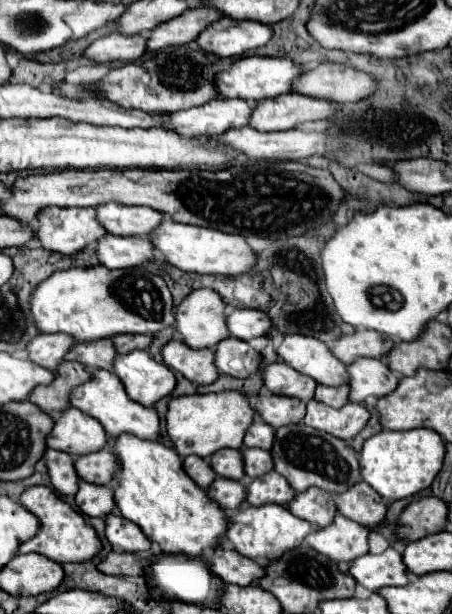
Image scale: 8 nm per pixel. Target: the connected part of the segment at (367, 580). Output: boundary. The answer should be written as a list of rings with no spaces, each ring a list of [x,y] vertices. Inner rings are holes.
[[[394,548],[382,554],[368,552],[358,556],[350,562],[350,576],[372,592],[384,586],[402,586],[408,580],[402,556]]]

